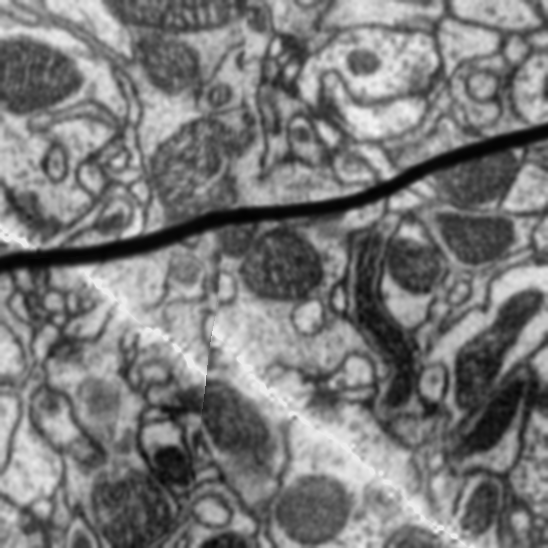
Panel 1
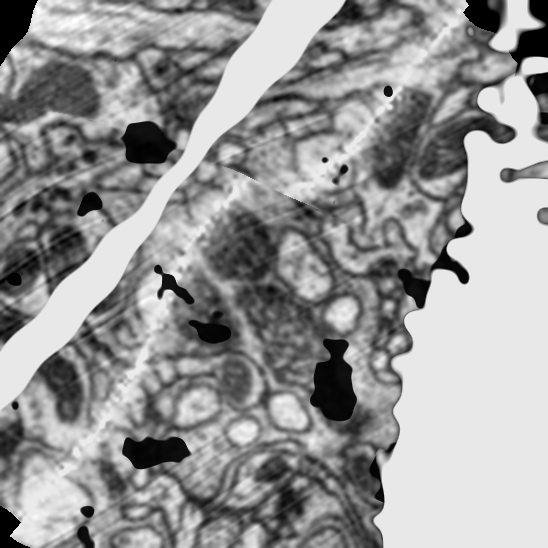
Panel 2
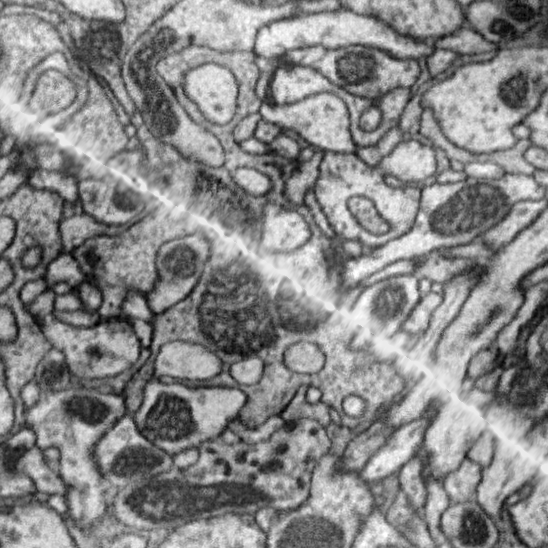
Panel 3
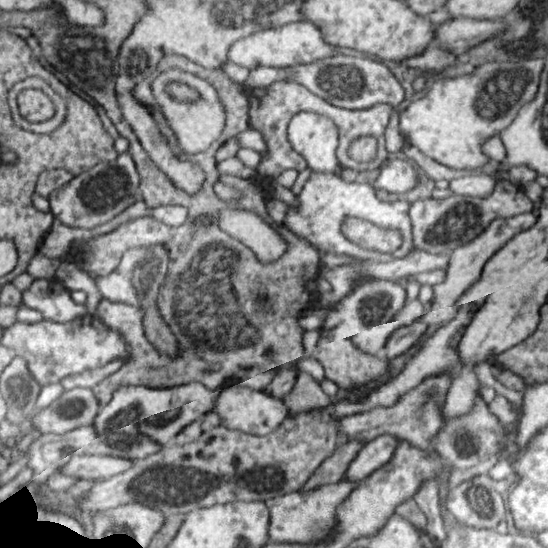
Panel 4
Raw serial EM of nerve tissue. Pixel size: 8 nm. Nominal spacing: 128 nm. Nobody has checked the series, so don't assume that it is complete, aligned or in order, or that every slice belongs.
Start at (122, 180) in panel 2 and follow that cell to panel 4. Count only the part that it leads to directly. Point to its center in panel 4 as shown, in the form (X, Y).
(254, 413)

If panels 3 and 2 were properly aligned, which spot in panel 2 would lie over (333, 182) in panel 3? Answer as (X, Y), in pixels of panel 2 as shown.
(376, 269)

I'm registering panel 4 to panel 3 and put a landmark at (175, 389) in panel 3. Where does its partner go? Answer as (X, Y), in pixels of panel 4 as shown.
(145, 391)

